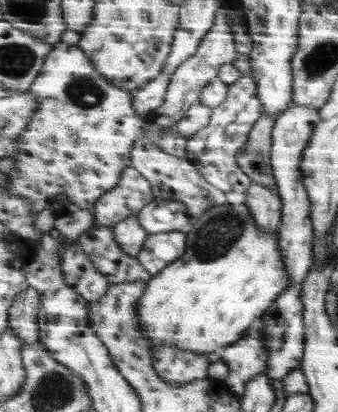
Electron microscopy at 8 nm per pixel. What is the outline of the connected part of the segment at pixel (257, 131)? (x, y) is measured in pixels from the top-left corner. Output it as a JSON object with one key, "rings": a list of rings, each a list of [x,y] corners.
{"rings":[[[263,115],[252,131],[248,147],[240,154],[240,167],[252,182],[279,192],[273,166],[274,131],[276,118]]]}

